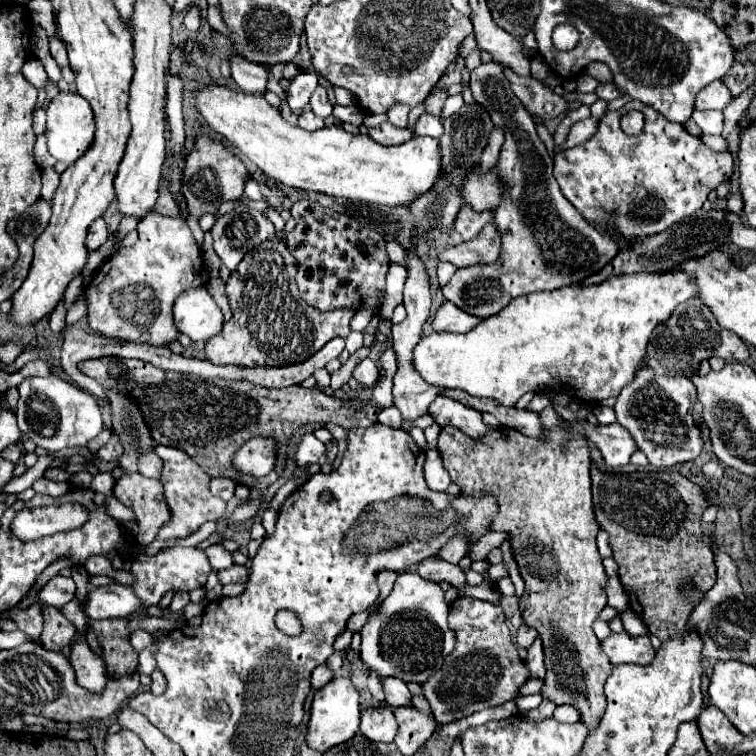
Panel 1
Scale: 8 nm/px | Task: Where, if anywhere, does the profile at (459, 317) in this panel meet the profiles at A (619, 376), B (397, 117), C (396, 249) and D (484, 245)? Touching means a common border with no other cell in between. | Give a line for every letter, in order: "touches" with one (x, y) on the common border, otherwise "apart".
A: touches (459, 332)
B: apart
C: apart
D: apart

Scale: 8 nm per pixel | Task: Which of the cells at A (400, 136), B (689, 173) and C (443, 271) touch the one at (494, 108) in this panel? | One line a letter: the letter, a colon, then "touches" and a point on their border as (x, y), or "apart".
A: apart
B: touches (565, 196)
C: touches (450, 277)

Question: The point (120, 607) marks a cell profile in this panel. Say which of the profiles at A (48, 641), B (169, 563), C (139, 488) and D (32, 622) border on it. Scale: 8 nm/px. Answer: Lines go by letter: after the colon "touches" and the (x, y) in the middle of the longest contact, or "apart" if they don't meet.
A: apart
B: touches (138, 596)
C: apart
D: apart

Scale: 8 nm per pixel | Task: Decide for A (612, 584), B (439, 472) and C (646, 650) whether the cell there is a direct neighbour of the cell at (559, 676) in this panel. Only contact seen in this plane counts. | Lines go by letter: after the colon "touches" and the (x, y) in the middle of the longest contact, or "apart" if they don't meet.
A: touches (604, 591)
B: touches (444, 465)
C: touches (605, 653)

